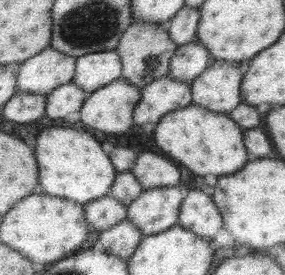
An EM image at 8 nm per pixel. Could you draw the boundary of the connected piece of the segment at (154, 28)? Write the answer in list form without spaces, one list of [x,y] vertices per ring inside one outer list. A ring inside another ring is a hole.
[[[140,20],[133,21],[121,35],[118,45],[114,49],[121,57],[121,78],[142,89],[151,81],[168,76],[171,57],[178,46],[173,39],[170,39],[165,25],[146,23]]]

